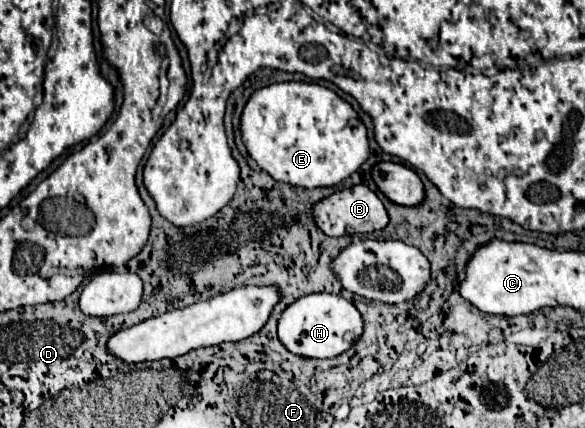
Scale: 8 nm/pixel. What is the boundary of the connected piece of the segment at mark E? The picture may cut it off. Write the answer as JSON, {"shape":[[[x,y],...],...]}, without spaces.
{"shape":[[[282,82],[254,92],[242,112],[242,140],[274,180],[300,188],[336,186],[370,158],[368,132],[356,110],[336,92],[310,82]]]}

